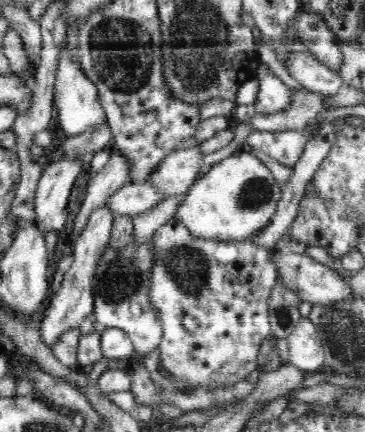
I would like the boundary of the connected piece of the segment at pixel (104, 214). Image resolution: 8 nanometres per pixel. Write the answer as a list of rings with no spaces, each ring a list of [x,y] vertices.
[[[104,206],[96,208],[88,218],[89,221],[79,233],[77,241],[69,247],[69,251],[72,252],[73,263],[69,267],[69,271],[63,275],[61,289],[51,294],[39,327],[42,341],[49,348],[59,341],[59,337],[65,331],[81,325],[83,320],[93,313],[93,279],[97,273],[99,257],[105,249],[109,249],[111,243],[114,215],[111,210]]]

